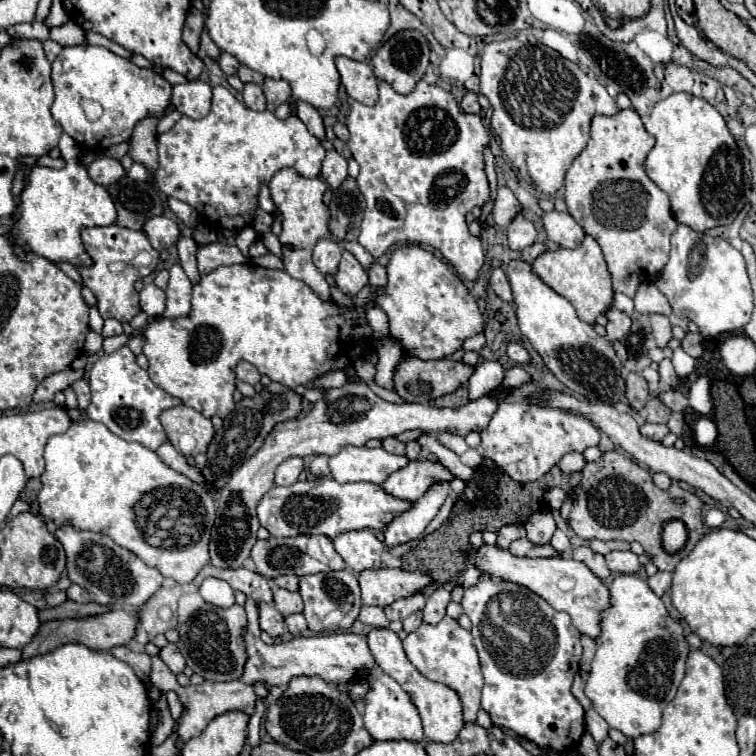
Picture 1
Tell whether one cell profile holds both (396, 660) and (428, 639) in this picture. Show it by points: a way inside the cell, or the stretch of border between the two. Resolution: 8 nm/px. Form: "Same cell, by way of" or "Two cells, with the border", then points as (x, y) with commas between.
Two cells, with the border (403, 641), (404, 652), (408, 660), (418, 669), (418, 672), (423, 674), (428, 680), (445, 685)

